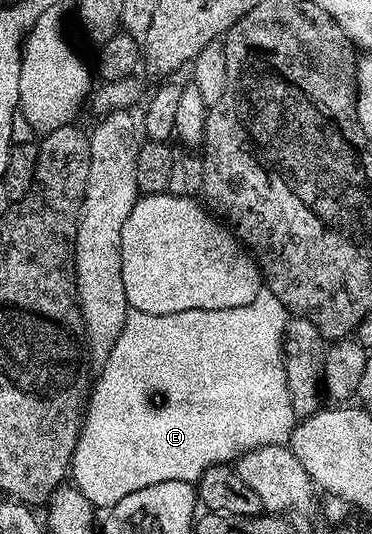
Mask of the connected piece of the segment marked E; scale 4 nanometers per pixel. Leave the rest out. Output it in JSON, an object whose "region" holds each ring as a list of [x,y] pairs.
{"region":[[[264,290],[248,306],[236,306],[228,310],[180,310],[176,314],[144,314],[133,310],[127,311],[124,330],[120,330],[120,338],[116,338],[116,346],[112,346],[112,354],[108,354],[108,362],[97,373],[96,383],[88,396],[88,405],[84,410],[82,432],[76,442],[74,459],[70,465],[69,475],[73,487],[82,491],[84,498],[98,510],[109,510],[120,502],[120,498],[128,498],[132,490],[144,490],[144,486],[152,486],[156,482],[172,482],[173,480],[198,481],[208,470],[217,464],[230,464],[237,461],[245,452],[260,446],[273,444],[289,445],[290,436],[294,433],[296,417],[292,410],[292,398],[288,394],[288,378],[282,361],[282,339],[286,333],[288,313],[286,307],[269,290]]]}

